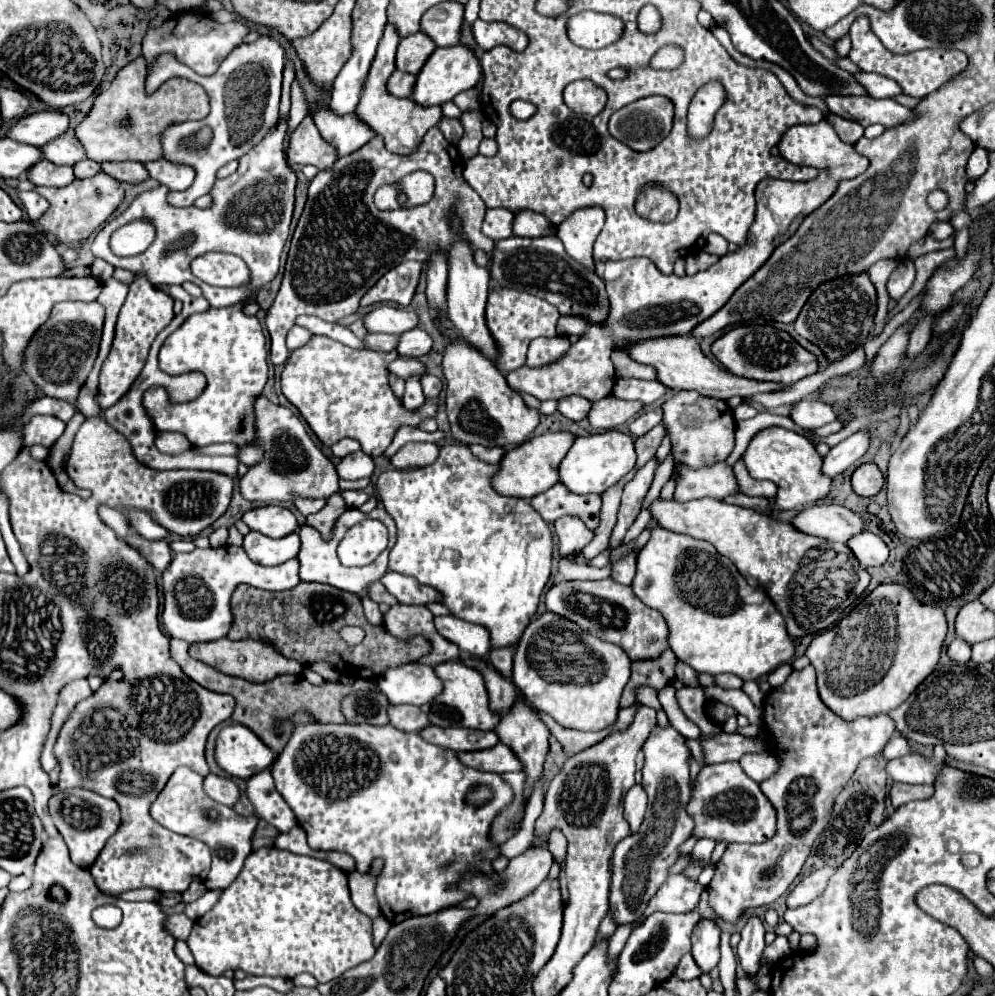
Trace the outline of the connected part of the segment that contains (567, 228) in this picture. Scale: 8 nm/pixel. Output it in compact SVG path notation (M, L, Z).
M600 206L578 208L574 210L574 214L570 214L570 218L566 218L566 222L558 226L558 238L564 242L566 252L574 260L594 270L592 246L602 226L604 226L604 210Z

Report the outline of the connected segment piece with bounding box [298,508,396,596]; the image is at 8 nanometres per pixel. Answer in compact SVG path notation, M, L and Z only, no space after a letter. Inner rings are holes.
M376 508L376 510L372 510L370 514L364 514L364 512L360 512L360 510L346 510L346 512L338 518L338 522L336 522L334 536L332 536L330 542L322 540L320 534L318 534L314 528L310 528L310 526L302 526L302 528L300 528L300 538L302 538L302 548L300 548L300 554L298 554L298 558L300 558L300 580L304 580L304 582L330 584L330 586L334 586L334 588L340 588L340 590L354 592L354 594L362 596L362 594L366 594L366 588L368 588L372 582L378 582L378 580L388 572L389 552L396 543L396 526L394 526L394 520L390 518L390 514L388 514L384 508ZM368 516L370 516L370 518L376 518L376 520L382 520L382 522L386 524L389 536L388 546L386 550L376 558L376 562L372 562L370 566L364 566L364 568L346 568L346 566L342 566L340 560L338 560L336 546L338 546L338 542L344 538L344 532L346 532L352 524L356 524L356 522L368 518Z

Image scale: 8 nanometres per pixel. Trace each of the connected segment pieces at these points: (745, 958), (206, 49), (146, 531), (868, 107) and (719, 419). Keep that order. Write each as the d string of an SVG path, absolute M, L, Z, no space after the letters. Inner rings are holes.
M752 916L748 920L748 924L744 926L744 930L740 932L742 940L736 948L738 954L738 962L742 966L742 970L746 972L748 978L756 978L758 970L760 970L760 958L764 952L764 924L760 918Z
M194 8L186 12L172 14L166 22L162 22L156 28L150 28L142 40L142 54L152 64L152 60L162 52L172 52L180 62L196 70L198 74L214 74L220 66L220 62L238 46L242 44L244 36L250 32L248 22L230 22L220 24L216 22L206 10Z
M124 510L124 514L128 516L132 528L146 540L164 540L168 536L168 530L162 528L160 524L156 524L146 512L140 510Z
M826 96L824 98L826 106L830 112L848 118L848 120L856 120L858 124L862 124L864 128L874 124L874 122L882 122L886 128L898 124L898 122L906 122L908 118L912 118L912 110L894 102L894 100L876 100L876 98L842 98L842 96Z
M676 392L662 404L664 424L668 426L672 452L676 464L688 464L690 468L702 468L704 464L722 462L734 450L734 414L726 400L702 396L698 392Z

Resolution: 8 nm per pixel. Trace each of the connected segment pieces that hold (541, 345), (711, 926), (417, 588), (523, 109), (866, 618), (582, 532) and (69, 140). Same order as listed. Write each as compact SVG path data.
M566 336L554 338L534 338L528 348L528 366L546 366L560 360L570 348L570 340Z
M700 920L692 932L692 956L700 970L708 974L720 960L720 928L712 920Z
M388 572L382 578L382 584L402 604L424 604L426 606L432 602L442 602L442 594L438 594L438 590L434 590L432 586L424 586L424 584L416 582L412 576Z
M516 100L514 104L510 104L510 108L514 108L514 116L518 120L526 120L528 116L532 116L536 112L536 106L532 106L530 102L524 102L524 100Z
M898 582L880 584L834 628L816 634L806 650L818 674L822 702L844 720L866 714L888 714L934 672L946 632L948 624L942 610L918 602Z
M562 516L554 522L554 528L556 528L559 553L562 557L580 552L594 538L594 532L590 532L578 516Z
M66 132L58 136L56 140L42 146L42 152L46 160L58 164L58 166L74 166L74 162L80 162L86 158L86 152L82 150L82 144L72 132Z

